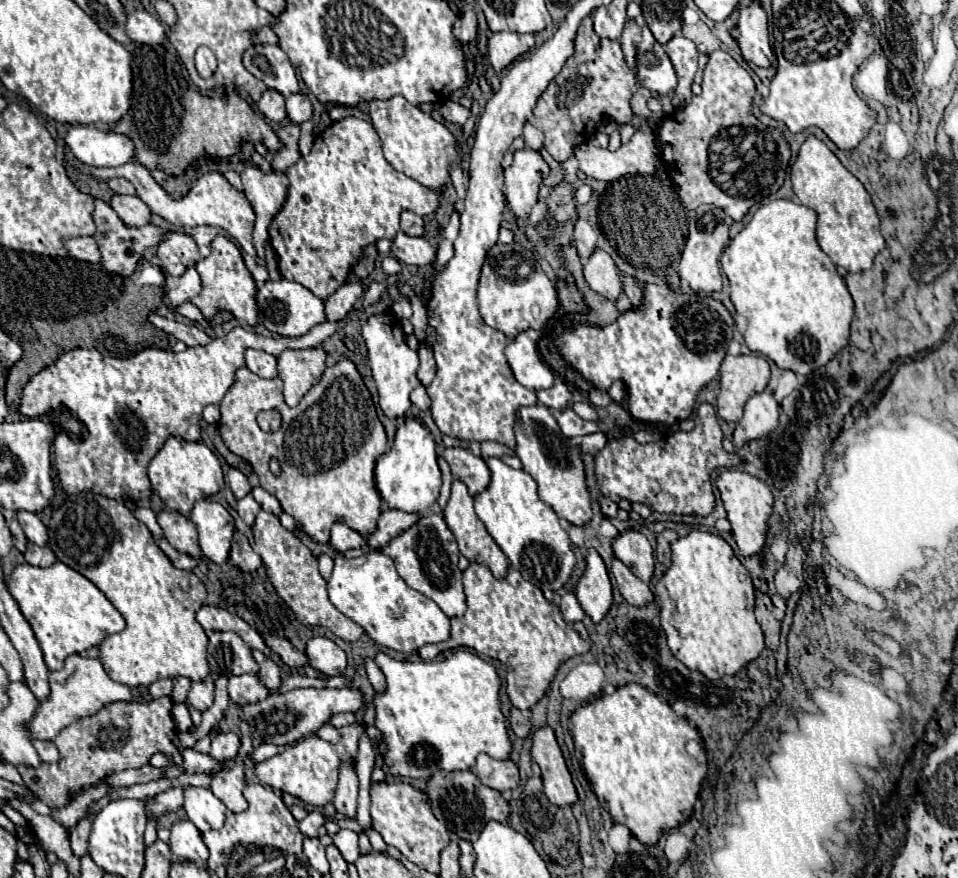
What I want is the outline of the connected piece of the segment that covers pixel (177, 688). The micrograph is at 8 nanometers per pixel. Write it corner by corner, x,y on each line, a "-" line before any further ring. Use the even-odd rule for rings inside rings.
176,677
174,679
174,689
172,689
172,693
170,693
170,699
174,701
174,703
184,703
186,701
186,695
188,695
188,689
190,689
190,681
188,679
184,679
184,677

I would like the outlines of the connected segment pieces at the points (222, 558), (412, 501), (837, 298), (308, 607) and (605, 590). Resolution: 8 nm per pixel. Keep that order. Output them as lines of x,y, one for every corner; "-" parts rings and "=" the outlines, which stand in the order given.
200,499
196,501
190,519
198,527
202,555
218,565
226,563
234,535
232,515
220,503
=
406,419
392,443
392,449
376,463
376,487
384,501
384,507
400,507
402,511
426,511
438,501
442,475
438,467
436,443
430,431
416,419
=
774,199
760,205
750,223
724,249
720,263
730,279
732,303
736,311
748,319
744,341
750,351
762,353
780,369
808,375
846,347
850,321
854,317
854,301
834,263
816,243
816,211
810,207
788,199
=
260,511
256,515
256,523
252,527
252,533
254,533
254,551
262,557
262,563
266,565
266,573
268,573
270,583
274,585
276,593
284,599
284,603
294,611
296,619
302,625
322,625
344,641
358,641
362,637
364,629
358,623
354,623
352,619
348,619
346,615
342,615
330,603
328,591
326,591
326,581
322,579
322,575
318,571
316,557
310,553
310,549
294,533
286,531
280,525
276,515
=
588,549
586,571
578,581
576,597
594,623
600,623
612,607
612,583
608,577
608,569
596,549

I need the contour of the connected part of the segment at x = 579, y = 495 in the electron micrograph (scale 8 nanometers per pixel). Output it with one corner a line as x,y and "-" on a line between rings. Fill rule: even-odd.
544,405
522,407
516,421
516,455
524,465
524,471
530,473
538,483
540,499
554,509
554,513
568,521
570,525
584,527
592,519
590,493
586,487
582,451
578,445
572,445
566,435
562,435
554,415

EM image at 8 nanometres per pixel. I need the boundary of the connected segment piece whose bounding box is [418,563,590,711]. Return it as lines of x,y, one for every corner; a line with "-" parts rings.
470,563
462,581
468,605
466,613
462,617
450,619
450,637
446,641
420,647
420,657
430,661
438,655
438,651
464,645
476,653
498,659
508,667
506,693
514,707
522,711
534,707
546,693
558,667
574,655
584,655
590,649
590,643
586,643
564,621
560,609
554,603
548,603
542,591
528,583
514,567
510,567
506,579
498,581
488,567

